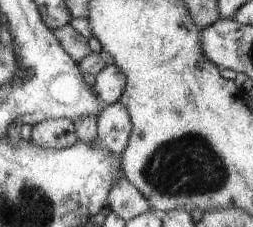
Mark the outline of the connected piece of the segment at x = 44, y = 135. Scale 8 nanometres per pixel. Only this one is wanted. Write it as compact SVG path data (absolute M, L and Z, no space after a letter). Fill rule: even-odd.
M69 117L45 119L33 125L30 141L44 149L66 149L77 143L74 122Z

